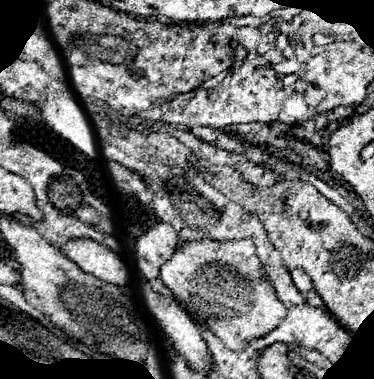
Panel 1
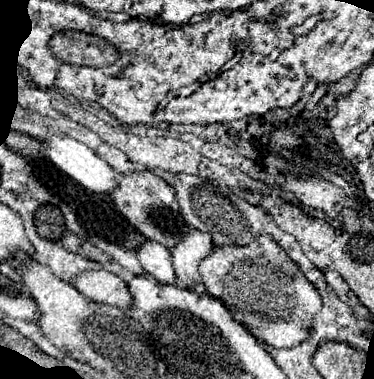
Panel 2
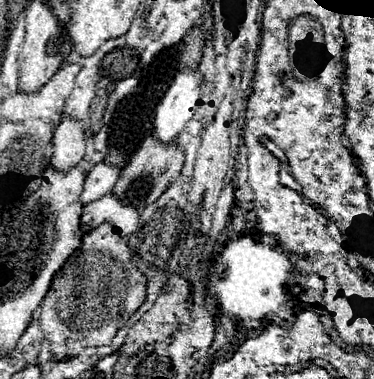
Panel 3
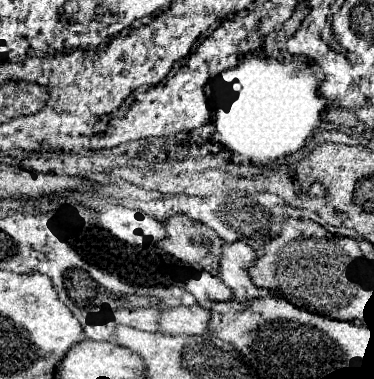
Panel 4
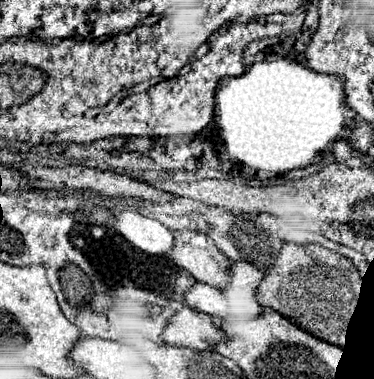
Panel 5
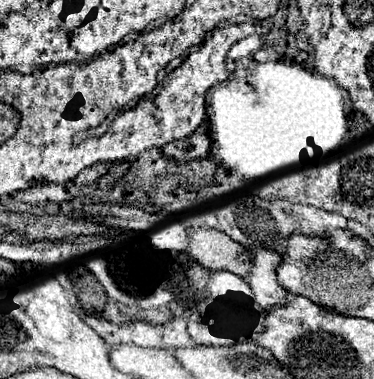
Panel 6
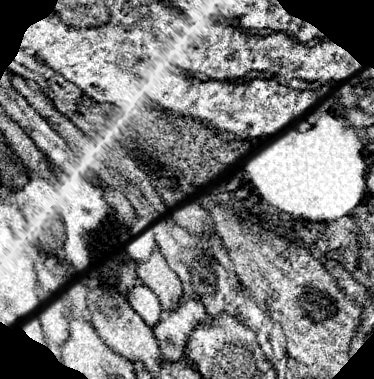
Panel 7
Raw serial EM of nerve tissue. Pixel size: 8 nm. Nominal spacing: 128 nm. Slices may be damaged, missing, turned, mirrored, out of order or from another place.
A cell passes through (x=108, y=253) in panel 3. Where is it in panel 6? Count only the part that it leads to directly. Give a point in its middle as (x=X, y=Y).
(x=339, y=272)

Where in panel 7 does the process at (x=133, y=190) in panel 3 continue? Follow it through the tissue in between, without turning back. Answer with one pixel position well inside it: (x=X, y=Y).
(x=153, y=272)

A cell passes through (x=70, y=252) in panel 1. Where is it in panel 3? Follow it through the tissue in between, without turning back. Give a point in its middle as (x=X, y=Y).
(x=68, y=139)

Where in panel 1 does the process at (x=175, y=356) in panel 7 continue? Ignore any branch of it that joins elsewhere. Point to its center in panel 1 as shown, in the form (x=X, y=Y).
(x=155, y=247)

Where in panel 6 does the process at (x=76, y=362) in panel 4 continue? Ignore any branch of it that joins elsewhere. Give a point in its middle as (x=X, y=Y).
(x=160, y=369)

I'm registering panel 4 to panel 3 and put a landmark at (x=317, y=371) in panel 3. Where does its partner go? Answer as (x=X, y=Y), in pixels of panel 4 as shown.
(x=343, y=30)

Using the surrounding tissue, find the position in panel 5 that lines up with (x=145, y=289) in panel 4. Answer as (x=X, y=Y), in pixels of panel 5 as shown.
(x=134, y=284)

